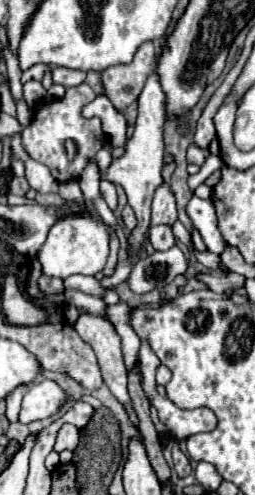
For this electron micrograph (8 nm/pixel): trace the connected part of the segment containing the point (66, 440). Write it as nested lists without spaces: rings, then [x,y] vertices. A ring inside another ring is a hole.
[[[65,424],[59,434],[57,434],[57,442],[55,442],[55,452],[61,450],[75,450],[80,439],[80,430],[71,424]]]

